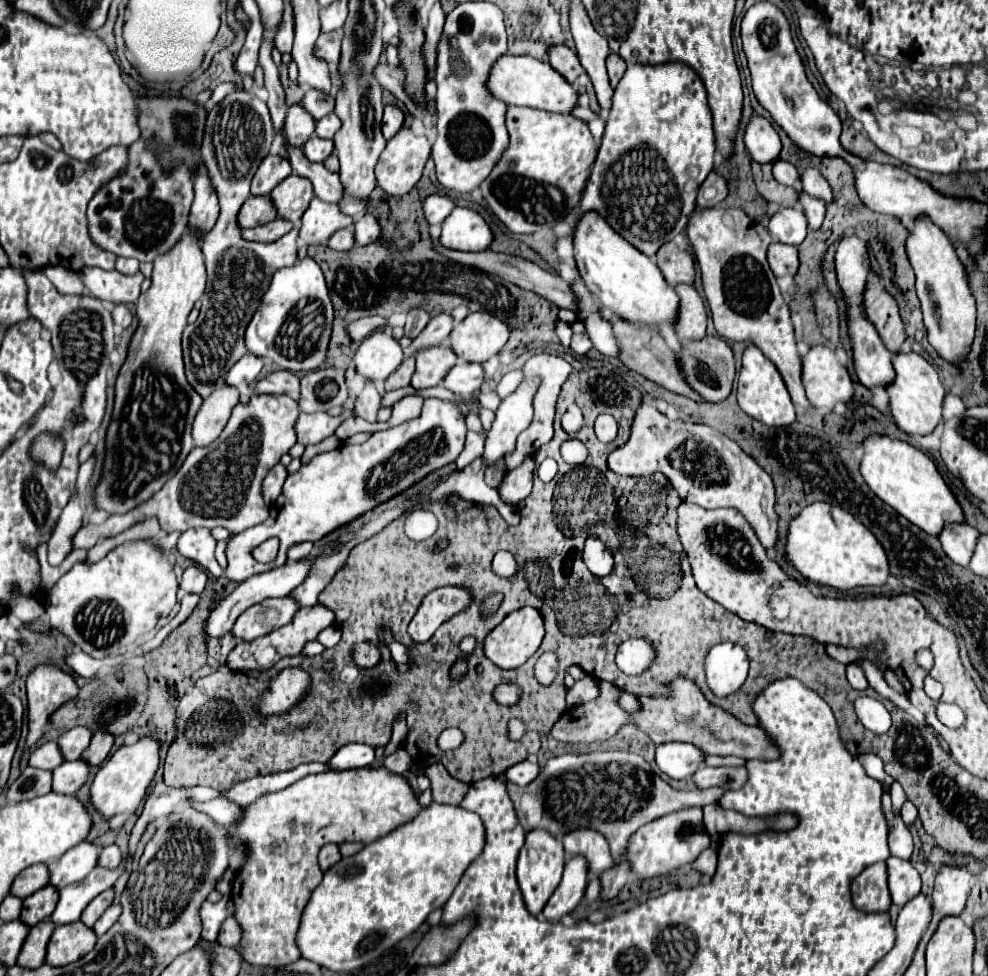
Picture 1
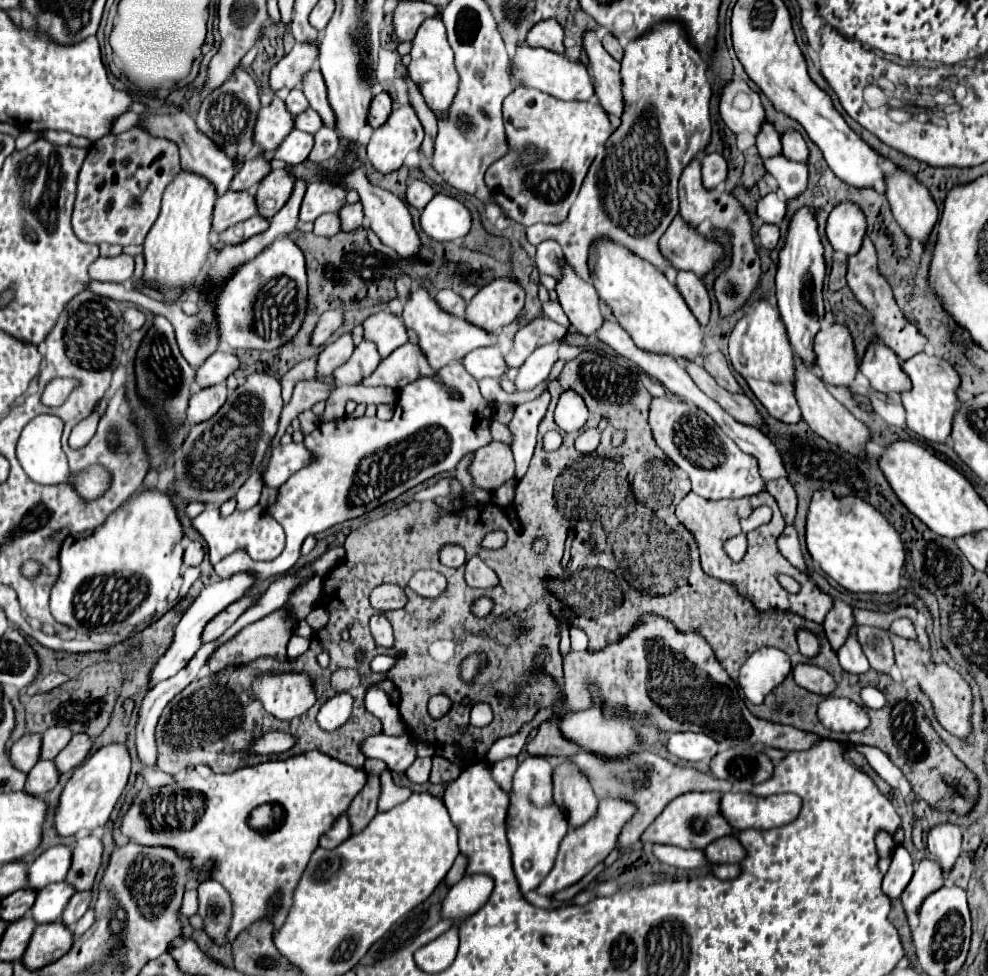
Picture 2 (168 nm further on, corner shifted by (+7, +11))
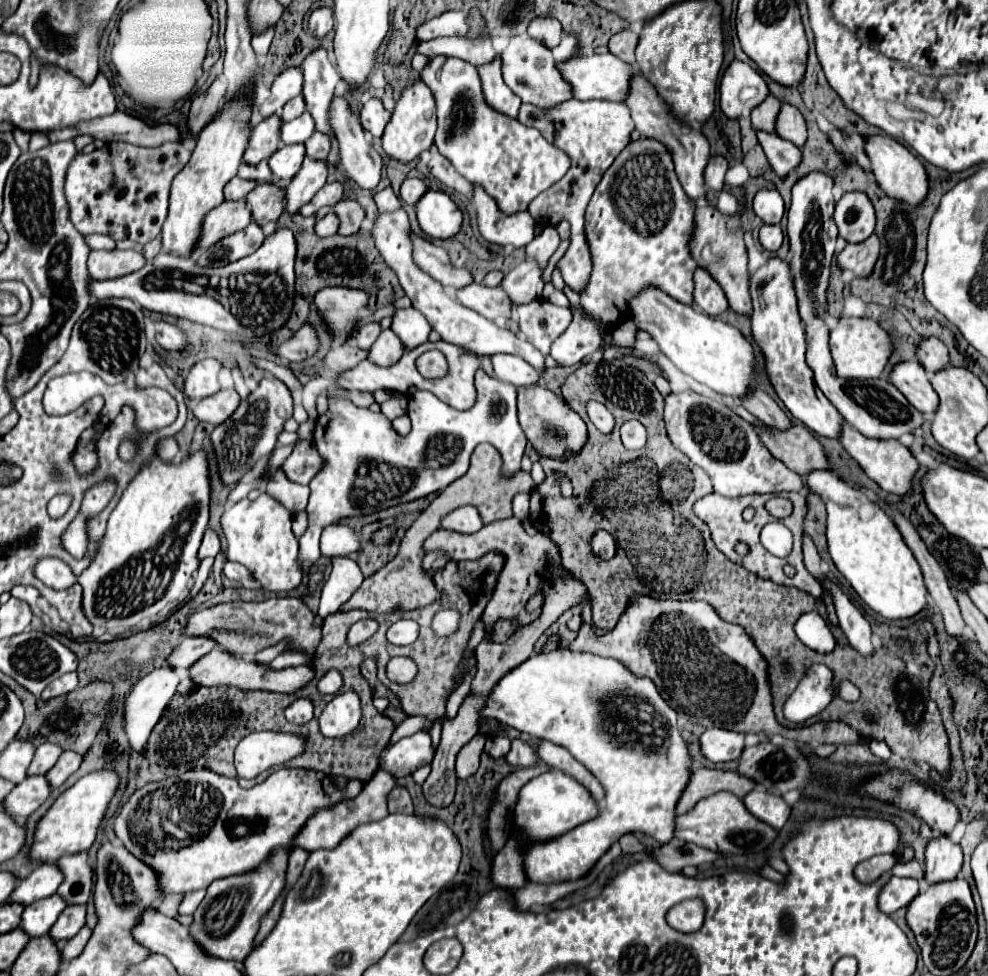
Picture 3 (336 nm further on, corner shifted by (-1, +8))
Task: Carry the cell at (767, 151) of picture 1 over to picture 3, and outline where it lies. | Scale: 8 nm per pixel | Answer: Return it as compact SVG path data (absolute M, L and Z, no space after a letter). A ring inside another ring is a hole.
M732 61L720 81L720 109L728 119L740 119L770 95L758 71L742 61Z

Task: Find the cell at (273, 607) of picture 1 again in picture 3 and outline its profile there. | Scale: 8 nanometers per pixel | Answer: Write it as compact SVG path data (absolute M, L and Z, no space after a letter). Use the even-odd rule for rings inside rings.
M188 637L168 657L168 665L176 667L176 669L192 667L200 657L210 653L214 647L216 647L214 639L208 639L208 637Z

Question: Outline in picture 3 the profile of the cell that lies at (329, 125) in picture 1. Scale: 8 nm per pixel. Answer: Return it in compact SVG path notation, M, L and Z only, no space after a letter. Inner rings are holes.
M304 113L304 115L296 117L294 121L284 123L284 127L282 127L282 143L286 143L286 145L306 143L312 137L314 131L316 131L316 125L314 125L312 115Z

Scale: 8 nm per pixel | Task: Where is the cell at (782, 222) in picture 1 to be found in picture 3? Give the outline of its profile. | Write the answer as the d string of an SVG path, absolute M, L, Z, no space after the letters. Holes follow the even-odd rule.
M776 189L768 191L760 191L754 197L754 213L764 221L764 223L772 223L778 225L782 221L784 215L784 201L780 197L780 193Z

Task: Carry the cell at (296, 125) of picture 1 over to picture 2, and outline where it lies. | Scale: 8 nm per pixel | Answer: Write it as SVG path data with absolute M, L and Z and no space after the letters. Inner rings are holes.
M274 98L270 106L260 108L256 116L254 142L260 144L260 148L266 152L268 150L274 152L290 130L292 130L292 114L286 110L280 98Z

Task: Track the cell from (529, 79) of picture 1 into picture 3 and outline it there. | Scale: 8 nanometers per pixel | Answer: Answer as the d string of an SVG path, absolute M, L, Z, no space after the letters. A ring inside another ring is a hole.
M612 53L604 55L572 55L568 59L556 61L556 69L562 79L570 85L574 99L606 99L606 101L624 101L628 93L628 79L634 75L634 67L616 59Z

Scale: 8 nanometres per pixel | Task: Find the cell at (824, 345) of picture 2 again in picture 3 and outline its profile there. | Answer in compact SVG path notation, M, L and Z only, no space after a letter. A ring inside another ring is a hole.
M850 317L840 319L838 325L830 331L830 351L836 371L842 379L872 379L884 371L884 365L892 353L892 345L888 333L876 321Z

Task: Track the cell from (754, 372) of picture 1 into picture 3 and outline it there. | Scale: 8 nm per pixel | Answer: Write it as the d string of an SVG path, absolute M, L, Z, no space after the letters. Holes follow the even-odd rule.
M770 259L764 267L760 267L752 277L750 295L754 305L750 317L752 337L764 357L764 367L772 389L776 391L784 407L790 411L790 415L802 421L816 435L838 437L842 419L836 407L832 407L824 393L812 383L812 369L804 361L804 327L800 327L796 311L796 293L788 263L782 259Z

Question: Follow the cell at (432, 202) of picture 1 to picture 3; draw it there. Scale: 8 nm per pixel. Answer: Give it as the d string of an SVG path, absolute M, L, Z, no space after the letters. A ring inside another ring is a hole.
M406 179L402 183L402 187L400 187L400 197L402 197L404 203L416 205L426 191L428 191L428 185L424 181L420 181L420 179Z

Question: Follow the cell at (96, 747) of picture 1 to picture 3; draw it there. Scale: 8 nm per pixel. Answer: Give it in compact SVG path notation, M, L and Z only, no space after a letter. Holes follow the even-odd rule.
M64 751L64 753L60 755L58 763L46 773L50 785L52 785L52 787L60 787L60 785L80 767L82 759L84 759L84 757L82 757L80 753L76 753L76 751Z

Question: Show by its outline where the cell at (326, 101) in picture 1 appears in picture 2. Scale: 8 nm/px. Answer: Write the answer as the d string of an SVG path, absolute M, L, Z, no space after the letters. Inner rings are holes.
M300 88L290 90L290 94L286 96L284 104L286 104L288 112L292 112L292 116L296 116L298 112L304 112L308 108L308 100L306 100L306 96L304 96L304 92Z

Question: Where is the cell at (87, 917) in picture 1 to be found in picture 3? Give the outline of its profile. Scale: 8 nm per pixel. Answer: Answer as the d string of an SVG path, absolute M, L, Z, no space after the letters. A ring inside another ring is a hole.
M68 905L52 925L50 937L58 943L72 939L86 925L86 905Z

